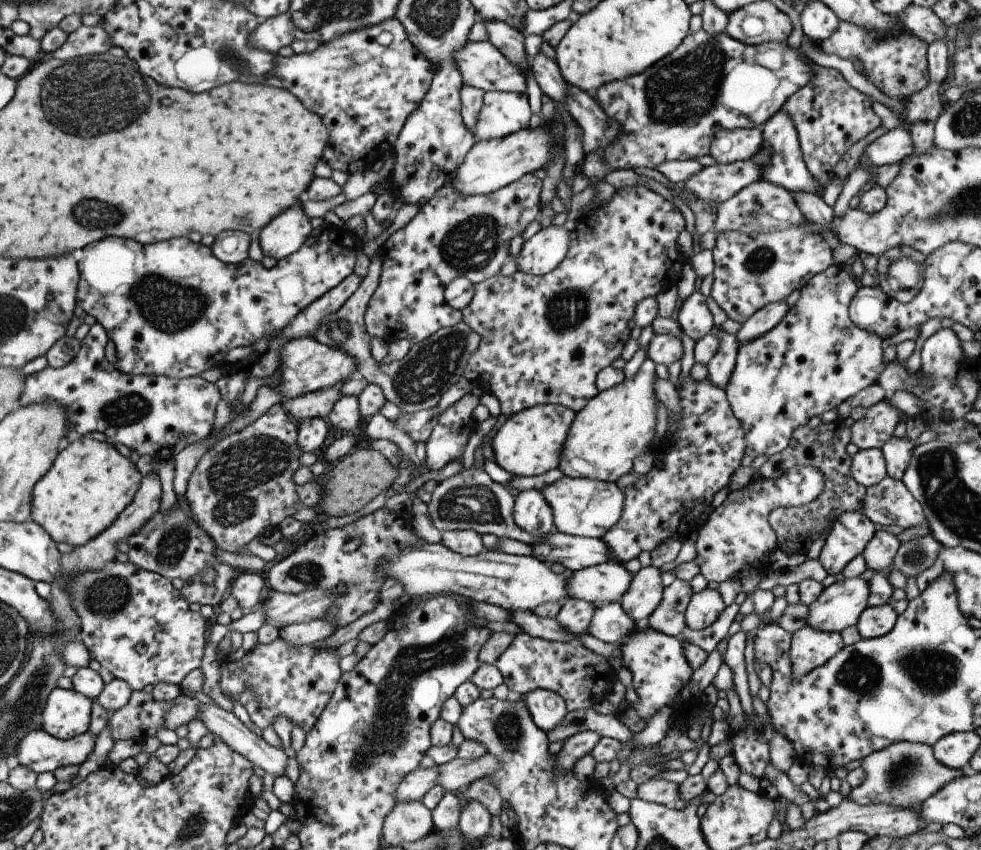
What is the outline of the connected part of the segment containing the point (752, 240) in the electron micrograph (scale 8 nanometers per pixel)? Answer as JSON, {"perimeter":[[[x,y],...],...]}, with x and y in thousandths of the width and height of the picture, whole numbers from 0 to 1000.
{"perimeter":[[[820,267],[769,276],[747,272],[730,275],[724,348],[743,375],[755,382],[781,358],[800,353],[805,344],[847,313],[846,293],[837,276]]]}

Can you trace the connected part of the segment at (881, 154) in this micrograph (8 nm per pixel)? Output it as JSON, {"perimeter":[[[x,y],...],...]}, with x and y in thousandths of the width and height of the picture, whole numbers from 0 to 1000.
{"perimeter":[[[912,149],[896,160],[881,176],[888,195],[909,194],[926,185],[929,179],[927,151]]]}

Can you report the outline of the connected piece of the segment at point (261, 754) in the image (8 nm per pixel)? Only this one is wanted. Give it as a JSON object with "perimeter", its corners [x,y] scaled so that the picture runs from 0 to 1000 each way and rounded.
{"perimeter":[[[203,828],[200,841],[213,861],[223,866],[235,882],[255,894],[262,904],[279,914],[290,912],[293,891],[286,880],[275,878],[266,865],[262,866],[250,855],[235,836],[228,836],[217,828]]]}

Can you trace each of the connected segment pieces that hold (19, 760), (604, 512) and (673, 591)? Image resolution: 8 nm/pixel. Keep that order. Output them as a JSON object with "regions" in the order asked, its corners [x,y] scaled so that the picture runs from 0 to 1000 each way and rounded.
{"regions":[[[[91,859],[69,869],[57,869],[46,860],[32,860],[19,872],[10,899],[30,902],[34,908],[53,908],[66,900],[81,901],[93,887],[98,866]]],[[[573,559],[566,567],[549,576],[562,599],[566,624],[589,632],[613,634],[633,605],[635,582],[627,568]]],[[[687,681],[684,687],[676,691],[674,708],[656,733],[670,744],[690,751],[699,736],[697,718],[704,700],[705,694],[701,685]]]]}

